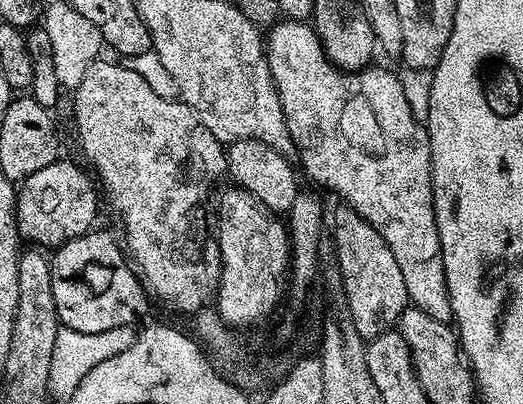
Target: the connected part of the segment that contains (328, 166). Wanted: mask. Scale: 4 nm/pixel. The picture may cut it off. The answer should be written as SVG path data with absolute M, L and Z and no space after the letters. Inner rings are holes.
M282 19L269 33L264 41L268 67L280 95L284 123L294 144L300 169L302 164L301 172L306 172L316 184L342 197L338 199L351 205L360 216L368 219L368 223L372 223L372 227L376 227L376 231L380 231L388 247L392 247L392 255L404 275L409 304L434 319L449 322L450 300L434 214L430 136L420 118L412 115L412 107L408 107L408 99L404 99L404 87L400 87L397 76L386 69L367 67L357 72L343 72L326 57L317 31L306 21Z

